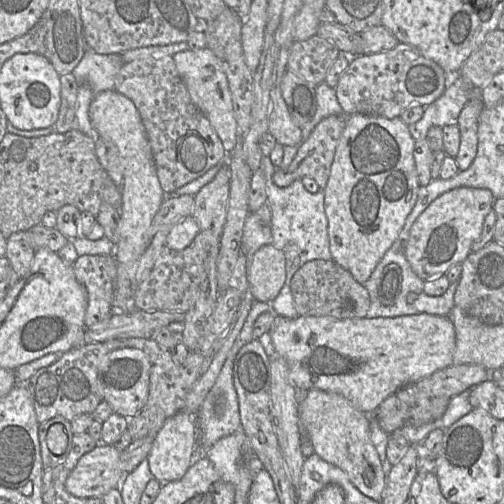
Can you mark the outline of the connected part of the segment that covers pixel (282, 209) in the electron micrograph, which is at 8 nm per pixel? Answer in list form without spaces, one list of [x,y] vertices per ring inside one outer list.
[[[263,156],[261,162],[266,182],[267,205],[271,210],[272,244],[281,250],[286,260],[286,280],[277,297],[271,303],[275,315],[296,318],[298,315],[291,293],[291,280],[296,271],[311,260],[332,260],[329,249],[328,220],[324,209],[324,190],[316,193],[307,191],[297,179],[289,186],[278,187],[272,179],[276,167],[269,156]]]

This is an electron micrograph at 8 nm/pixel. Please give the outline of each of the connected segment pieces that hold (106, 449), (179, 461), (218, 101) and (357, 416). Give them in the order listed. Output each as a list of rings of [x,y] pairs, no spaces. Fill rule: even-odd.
[[[98,443],[97,446],[84,454],[77,462],[65,481],[66,490],[79,498],[99,497],[117,488],[124,479],[124,473],[120,468],[120,455],[113,445]]]
[[[179,411],[164,422],[146,458],[153,479],[166,484],[181,479],[195,458],[204,456],[204,451],[197,446],[197,425],[194,416],[187,411]]]
[[[205,47],[177,52],[172,58],[192,102],[208,119],[220,138],[225,151],[231,152],[238,140],[238,125],[234,117],[228,81],[217,57],[209,47]]]
[[[317,389],[309,390],[303,396],[298,412],[314,452],[344,471],[364,495],[381,502],[387,476],[370,437],[370,415],[358,410],[340,394]]]

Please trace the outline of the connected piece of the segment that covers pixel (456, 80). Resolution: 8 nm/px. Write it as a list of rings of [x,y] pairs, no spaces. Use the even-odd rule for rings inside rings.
[[[447,73],[446,89],[434,102],[427,105],[422,118],[408,125],[415,141],[426,139],[428,130],[433,126],[444,127],[449,124],[457,125],[457,118],[471,98],[472,92],[480,89],[473,88],[458,73]]]

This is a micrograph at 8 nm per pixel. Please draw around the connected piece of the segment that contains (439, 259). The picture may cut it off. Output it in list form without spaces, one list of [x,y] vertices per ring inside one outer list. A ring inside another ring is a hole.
[[[458,187],[444,192],[433,200],[418,216],[411,227],[406,246],[406,258],[412,270],[424,281],[446,274],[448,269],[461,263],[471,253],[472,244],[480,237],[486,215],[493,209],[495,196],[487,188]]]

